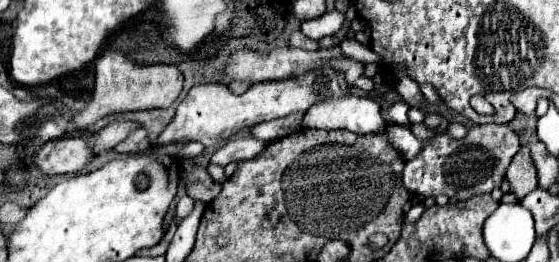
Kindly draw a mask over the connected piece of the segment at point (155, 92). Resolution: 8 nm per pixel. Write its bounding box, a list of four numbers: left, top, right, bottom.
[74,52,184,128]

